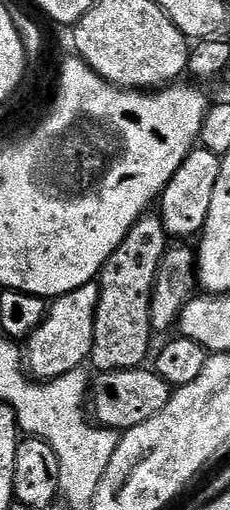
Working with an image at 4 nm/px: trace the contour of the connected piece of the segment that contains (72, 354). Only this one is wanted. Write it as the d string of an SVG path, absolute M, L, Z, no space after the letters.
M96 283L84 284L79 286L79 290L71 290L67 294L56 297L48 305L44 322L27 338L27 345L29 344L29 352L27 348L27 368L38 381L48 382L68 372L76 372L82 367L81 363L84 360L86 363L87 358L92 357L93 339L95 338L93 319L97 313L100 293L100 287Z

